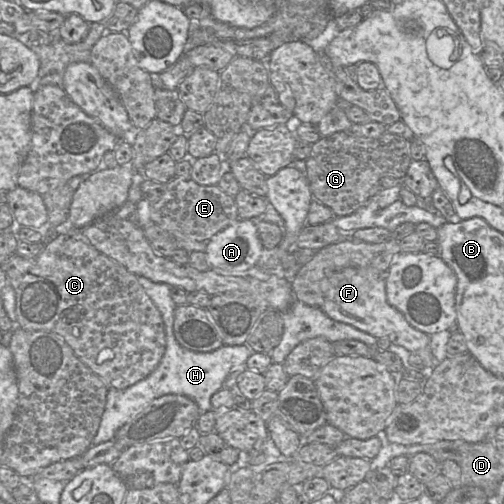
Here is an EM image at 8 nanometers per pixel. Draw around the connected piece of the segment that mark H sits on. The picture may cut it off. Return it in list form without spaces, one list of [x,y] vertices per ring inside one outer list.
[[[137,276],[137,281],[162,316],[166,336],[165,352],[157,367],[146,378],[125,389],[108,388],[101,422],[92,440],[93,446],[113,440],[120,427],[139,414],[154,399],[166,394],[191,398],[197,404],[200,414],[212,410],[210,399],[213,394],[223,388],[230,373],[256,353],[247,344],[223,345],[211,352],[195,352],[182,347],[173,333],[174,311],[177,306],[171,298],[170,285],[155,283],[142,276]]]

